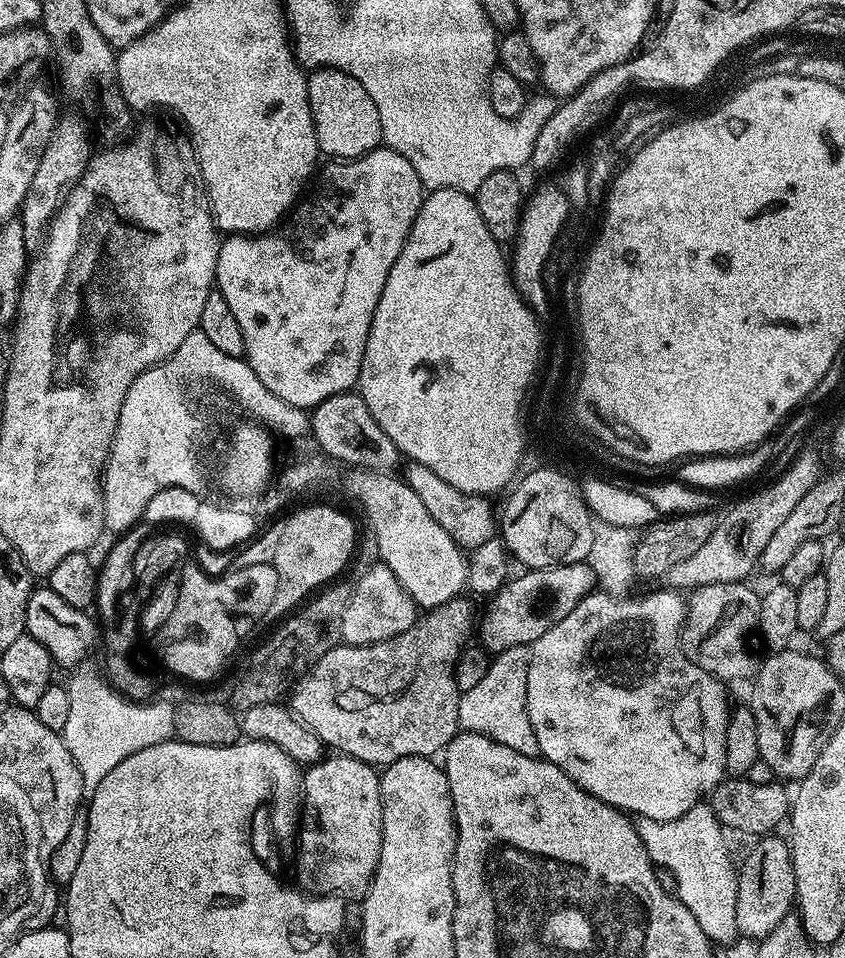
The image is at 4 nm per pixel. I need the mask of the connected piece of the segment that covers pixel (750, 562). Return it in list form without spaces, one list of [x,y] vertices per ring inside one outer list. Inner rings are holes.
[[[798,453],[796,461],[769,488],[764,488],[761,492],[756,492],[753,496],[738,501],[725,516],[721,515],[714,534],[710,534],[710,538],[706,538],[705,544],[694,554],[690,554],[690,558],[682,558],[682,562],[678,562],[678,566],[670,566],[666,577],[667,587],[672,590],[691,590],[711,584],[738,584],[747,581],[749,579],[747,576],[752,571],[757,571],[760,556],[766,550],[766,542],[770,542],[770,537],[778,531],[778,526],[782,526],[785,518],[790,518],[794,506],[798,506],[798,502],[802,502],[805,494],[819,482],[822,473],[825,471],[823,468],[824,464],[820,461],[818,453]]]

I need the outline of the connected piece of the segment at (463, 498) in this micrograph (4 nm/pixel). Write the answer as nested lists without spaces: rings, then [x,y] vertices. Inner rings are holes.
[[[415,462],[407,466],[409,468],[402,472],[402,478],[410,486],[410,490],[418,494],[418,499],[422,506],[426,506],[430,518],[434,518],[434,522],[438,522],[438,526],[442,526],[442,530],[446,530],[450,538],[454,538],[457,546],[464,550],[481,548],[485,542],[497,535],[498,512],[497,509],[492,509],[493,501],[489,497],[477,496],[474,492],[463,492],[450,486],[450,482],[442,482],[442,478],[438,478],[438,474],[430,470],[430,466],[422,466]]]

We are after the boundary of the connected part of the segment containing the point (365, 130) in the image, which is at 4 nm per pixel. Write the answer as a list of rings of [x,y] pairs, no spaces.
[[[317,67],[307,73],[310,110],[314,118],[316,146],[328,158],[337,161],[357,160],[358,157],[381,147],[384,135],[378,106],[366,94],[362,82],[337,68]]]

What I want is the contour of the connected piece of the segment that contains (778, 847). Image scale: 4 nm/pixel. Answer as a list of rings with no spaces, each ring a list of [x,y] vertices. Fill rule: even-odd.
[[[769,834],[757,839],[748,852],[748,857],[738,868],[738,930],[740,936],[749,936],[752,942],[759,942],[793,911],[796,904],[796,883],[794,882],[794,862],[792,849],[787,839],[779,840],[779,835]]]

